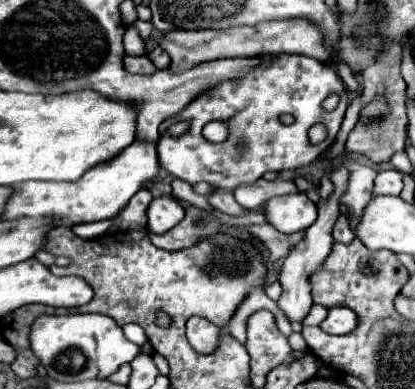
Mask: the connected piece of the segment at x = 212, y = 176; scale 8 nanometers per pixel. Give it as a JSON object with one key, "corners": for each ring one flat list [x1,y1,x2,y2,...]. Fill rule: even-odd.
{"corners":[[264,54,260,58,262,62,254,66,250,74,238,80,220,82,214,86,214,90,202,94,202,98,194,98,186,110,178,112,178,116,170,116,170,120,162,122,162,138,156,150,160,166,174,178,186,180,194,186,198,184,198,176,206,176,204,182,234,190,242,182,262,178,264,172,282,172,308,166,332,144,348,106,346,86,334,66,326,62,322,64,304,54],[332,94,340,98,340,104,336,110,326,112,322,102],[280,114,292,114,296,122,292,126,284,126,280,122],[178,120,188,120,190,130,180,138,168,138,164,130],[212,120,222,120,230,126,230,136,226,142,212,144,202,136,202,126],[314,124,324,124,328,132,326,140,320,144,312,144,308,140,308,130]]}

